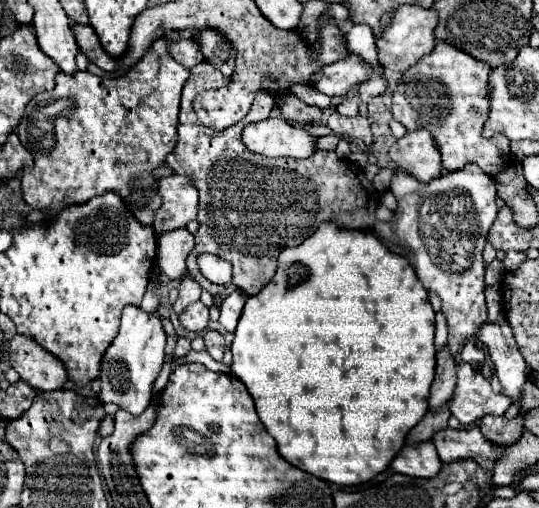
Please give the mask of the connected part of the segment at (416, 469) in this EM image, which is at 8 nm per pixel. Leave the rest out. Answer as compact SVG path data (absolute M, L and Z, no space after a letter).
M430 441L416 443L416 445L404 445L398 455L392 459L390 469L402 475L410 477L434 477L442 467L442 461Z

